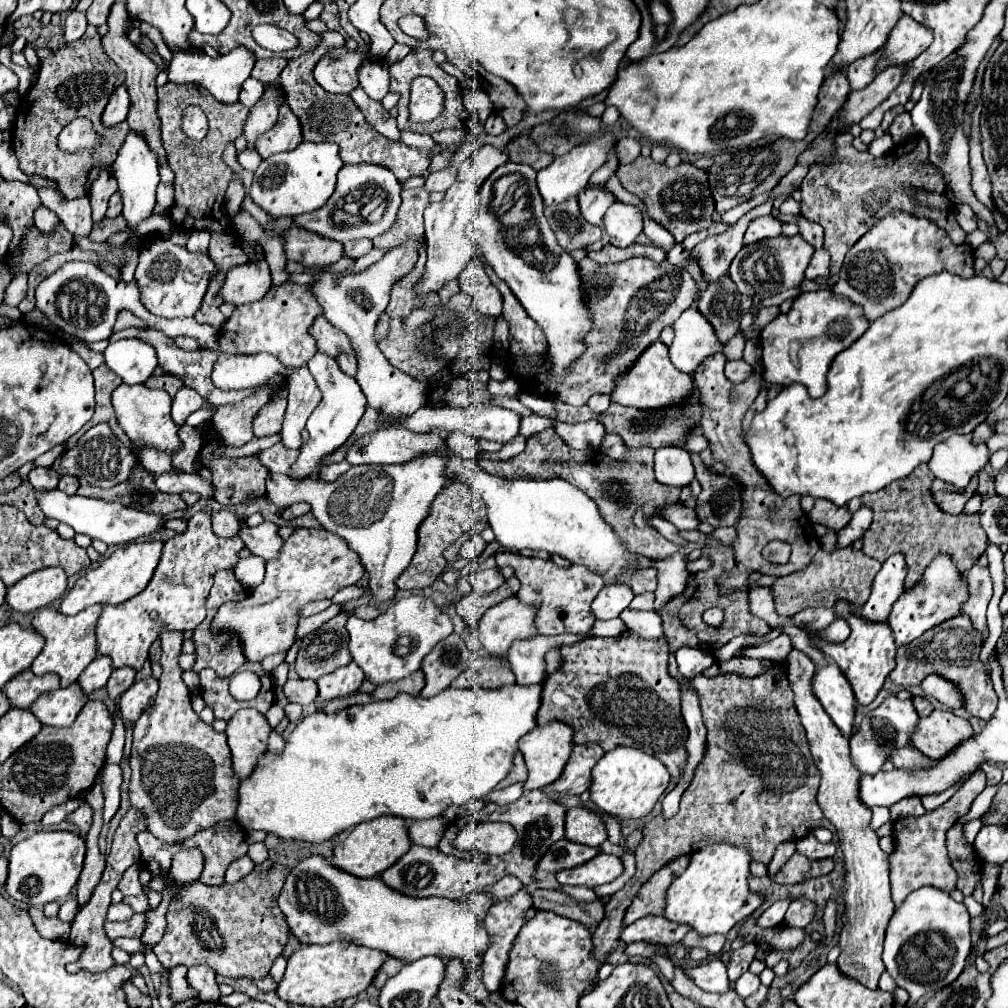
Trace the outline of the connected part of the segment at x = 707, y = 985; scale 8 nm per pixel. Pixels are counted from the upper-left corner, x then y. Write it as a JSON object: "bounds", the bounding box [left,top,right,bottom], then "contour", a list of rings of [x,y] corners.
{"bounds":[684,957,730,993],"contour":[[[714,957],[712,961],[696,965],[696,967],[686,967],[684,975],[688,979],[692,979],[704,991],[724,993],[724,991],[730,989],[730,981],[728,981],[728,975],[726,975],[726,965],[720,957]]]}

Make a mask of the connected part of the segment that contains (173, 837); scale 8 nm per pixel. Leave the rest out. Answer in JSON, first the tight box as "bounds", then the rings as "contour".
{"bounds":[130,631,238,843],"contour":[[[172,631],[172,635],[162,635],[162,677],[160,689],[154,705],[140,715],[134,723],[134,739],[132,739],[132,753],[130,753],[130,767],[132,767],[132,781],[130,781],[130,801],[132,807],[140,807],[148,815],[148,831],[156,835],[164,843],[176,843],[184,837],[192,837],[196,831],[204,827],[212,827],[220,821],[234,819],[236,815],[236,783],[238,777],[232,769],[230,749],[226,745],[226,733],[214,731],[206,725],[190,705],[190,691],[182,681],[182,669],[178,665],[182,633]]]}

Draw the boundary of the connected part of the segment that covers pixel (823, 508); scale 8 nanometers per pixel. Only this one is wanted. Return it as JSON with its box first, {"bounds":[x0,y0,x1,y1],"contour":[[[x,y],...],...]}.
{"bounds":[808,499,850,529],"contour":[[[816,499],[814,503],[814,509],[808,513],[808,517],[814,521],[814,523],[820,523],[820,525],[826,525],[830,529],[842,529],[850,519],[850,511],[846,507],[838,507],[826,499]]]}

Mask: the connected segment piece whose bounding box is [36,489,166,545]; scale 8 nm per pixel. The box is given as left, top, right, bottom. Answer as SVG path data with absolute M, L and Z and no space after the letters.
M44 491L36 493L38 503L46 517L58 519L60 523L68 523L76 533L84 533L92 539L100 539L106 545L124 545L132 543L142 535L152 535L156 531L162 531L166 525L164 515L154 515L146 511L138 511L132 507L126 507L116 501L104 501L104 499L90 499L82 495L66 495L64 491Z

